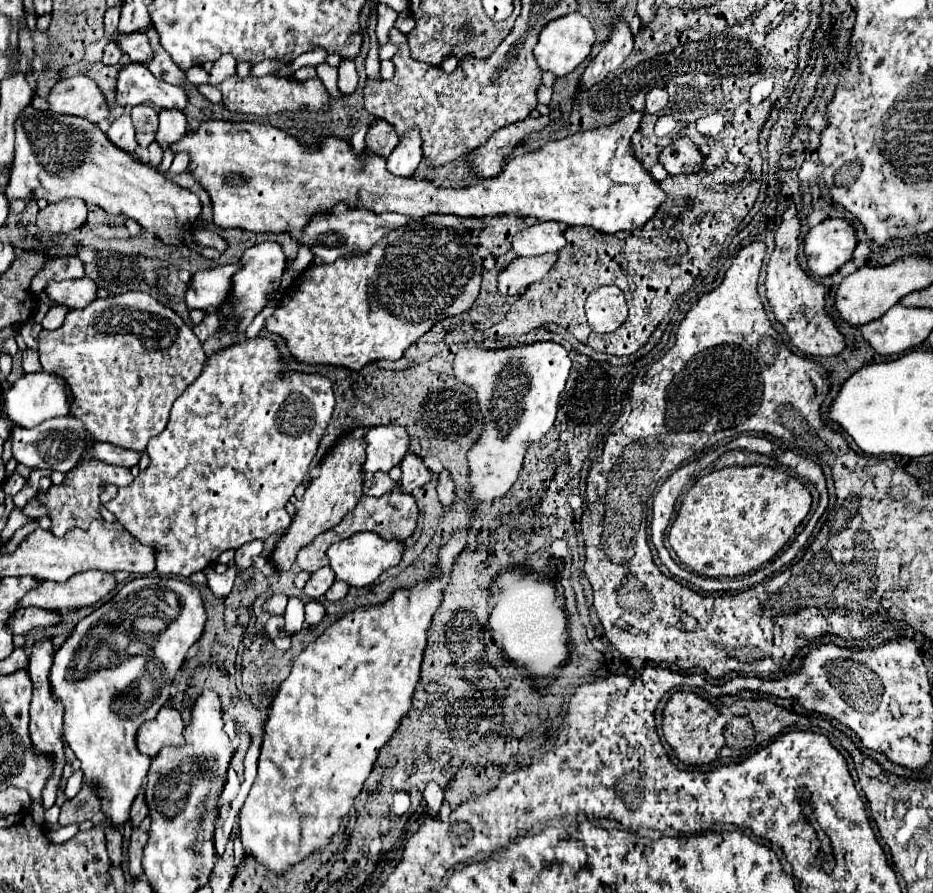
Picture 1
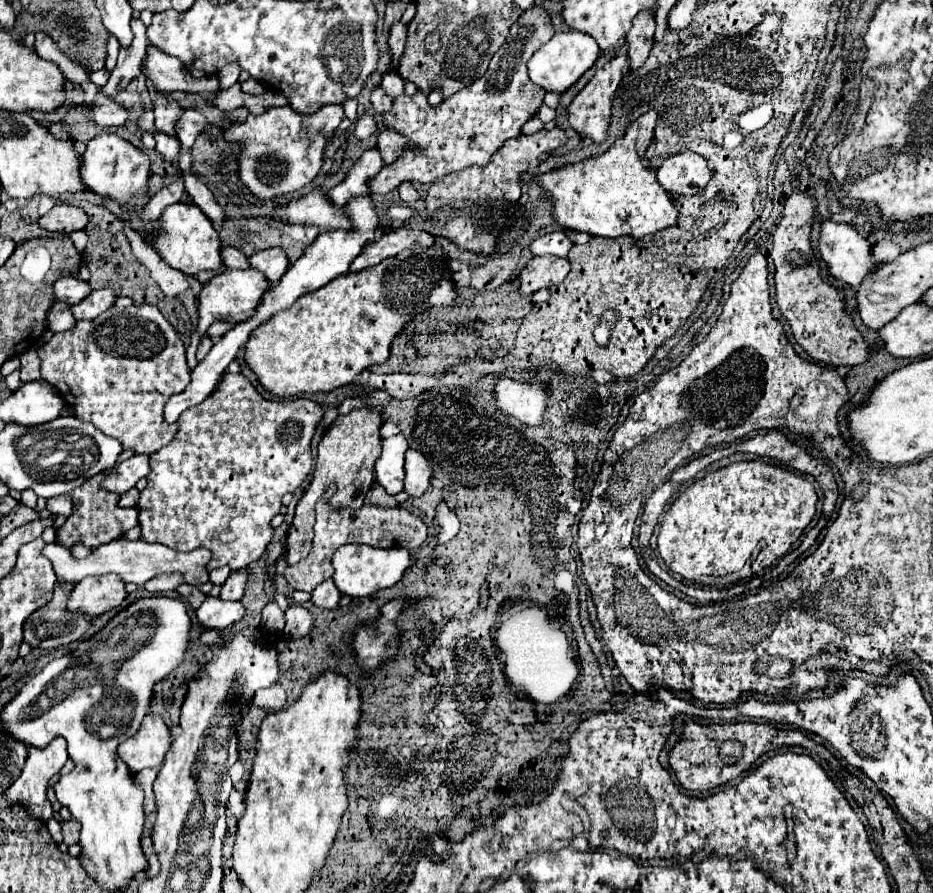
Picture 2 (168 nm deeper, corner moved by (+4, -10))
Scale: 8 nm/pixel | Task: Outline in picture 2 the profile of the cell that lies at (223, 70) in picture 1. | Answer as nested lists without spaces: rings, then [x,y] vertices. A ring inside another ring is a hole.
[[[229,63],[229,65],[225,65],[225,67],[219,71],[219,75],[217,75],[221,89],[227,89],[227,87],[231,87],[233,83],[237,83],[239,73],[241,73],[241,69],[239,69],[237,63]]]

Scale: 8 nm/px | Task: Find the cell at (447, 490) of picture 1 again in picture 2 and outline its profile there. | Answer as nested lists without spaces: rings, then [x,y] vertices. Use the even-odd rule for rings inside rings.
[[[441,501],[437,505],[437,525],[439,525],[439,535],[437,535],[439,543],[447,543],[459,531],[459,519],[457,519],[455,511],[449,509],[449,505],[445,501]]]

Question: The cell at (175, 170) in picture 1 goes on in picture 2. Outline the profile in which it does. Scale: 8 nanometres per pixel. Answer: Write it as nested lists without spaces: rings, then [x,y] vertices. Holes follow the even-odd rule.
[[[183,109],[179,121],[175,123],[175,131],[184,150],[191,149],[195,137],[205,129],[205,125],[207,125],[207,119],[197,109]]]

